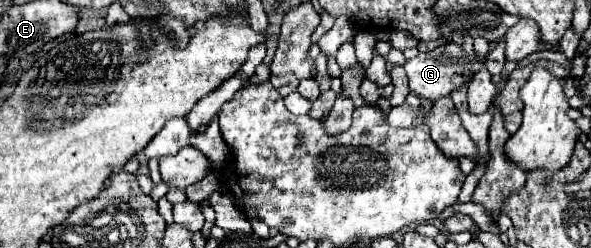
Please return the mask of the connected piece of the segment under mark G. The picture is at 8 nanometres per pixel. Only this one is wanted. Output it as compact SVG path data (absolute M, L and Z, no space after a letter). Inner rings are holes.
M455 43L439 45L429 53L419 53L405 61L403 67L409 79L409 91L431 101L447 97L453 89L465 83L465 69L461 61L463 51Z

